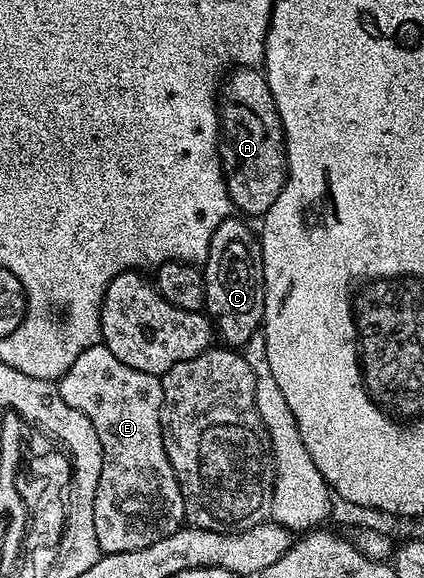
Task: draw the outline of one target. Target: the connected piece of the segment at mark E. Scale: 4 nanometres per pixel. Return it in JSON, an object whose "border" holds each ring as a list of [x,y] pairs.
{"border":[[[97,343],[92,348],[86,348],[73,362],[73,366],[69,366],[69,370],[58,377],[57,383],[61,398],[65,398],[65,402],[69,402],[73,410],[81,410],[81,414],[85,414],[85,418],[93,422],[93,427],[101,438],[101,482],[97,482],[97,498],[93,498],[93,522],[97,525],[100,553],[117,554],[141,550],[184,527],[181,486],[169,462],[163,441],[162,379],[141,370],[133,370],[133,366],[125,366],[125,362],[117,359],[102,343]]]}

